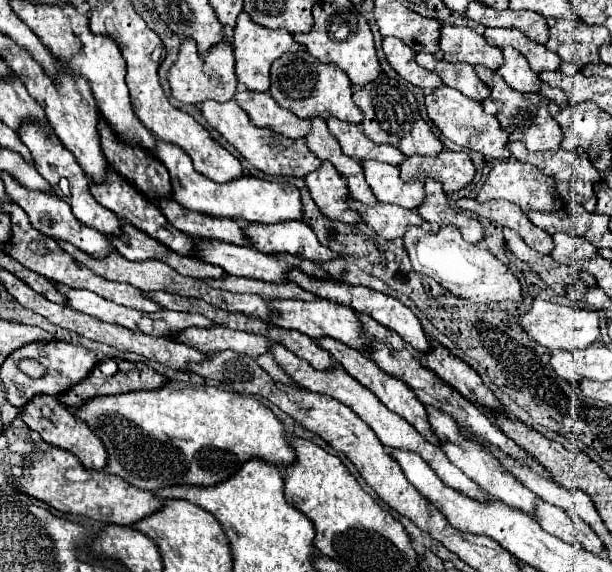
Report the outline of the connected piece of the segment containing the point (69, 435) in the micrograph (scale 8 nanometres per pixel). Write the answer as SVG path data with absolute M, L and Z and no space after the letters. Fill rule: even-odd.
M35 396L27 408L21 410L23 412L23 422L31 428L31 430L37 430L41 434L41 438L57 448L63 448L63 450L69 450L71 454L75 454L85 468L91 468L91 470L103 470L105 464L107 464L107 452L105 452L105 446L103 442L99 442L97 434L83 422L79 420L73 412L69 412L67 406L59 404L57 398L47 398L47 396ZM41 406L49 406L53 410L51 414L51 420L45 420L41 416Z

